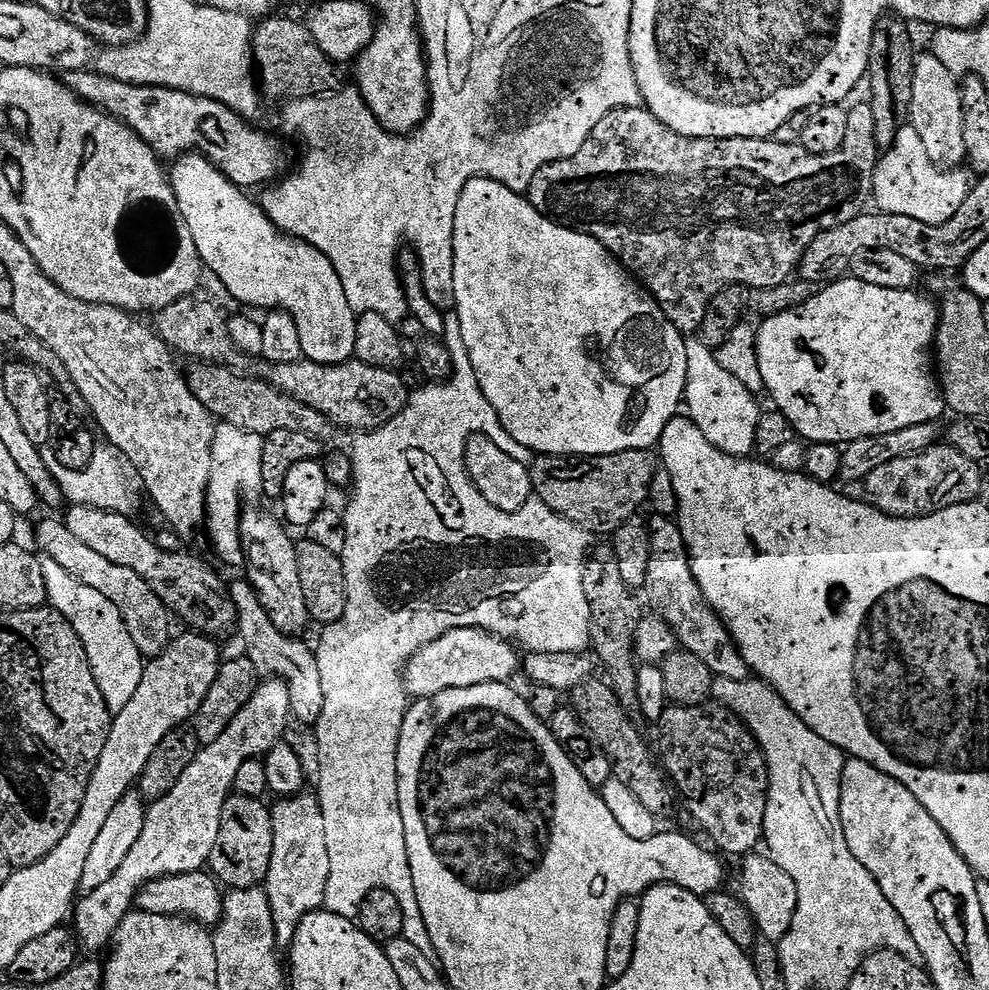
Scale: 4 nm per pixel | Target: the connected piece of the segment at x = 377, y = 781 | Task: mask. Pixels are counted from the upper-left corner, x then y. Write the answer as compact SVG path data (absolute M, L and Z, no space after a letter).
M457 363L447 380L428 382L425 385L425 388L420 388L417 392L415 389L409 395L408 405L389 424L361 431L357 435L360 437L353 442L352 448L350 447L352 458L350 491L353 492L353 496L344 512L346 550L342 557L346 574L346 610L337 624L327 625L321 631L324 633L320 636L320 645L315 645L314 648L318 662L318 674L322 674L322 694L326 694L326 706L322 706L322 718L318 718L314 732L316 732L316 760L320 763L318 795L322 806L322 818L326 818L326 851L330 853L330 882L326 882L324 908L347 920L356 920L360 915L362 902L366 898L366 894L370 894L370 890L379 888L390 890L390 894L394 894L394 898L398 898L398 902L402 906L403 939L410 941L413 946L418 946L418 950L422 950L422 954L426 954L426 958L436 960L434 942L430 942L426 922L422 922L422 910L418 910L418 894L414 894L414 878L410 874L410 858L406 854L406 830L402 826L402 810L398 802L396 751L404 715L410 707L410 697L408 691L404 689L404 668L410 657L422 646L434 642L439 636L455 628L481 628L484 632L501 636L503 640L515 642L521 649L528 652L587 653L592 642L590 602L586 598L586 589L582 586L582 574L584 573L584 562L588 559L592 546L592 542L590 542L592 538L584 528L562 518L535 496L528 499L526 505L522 506L522 510L517 512L503 512L498 510L498 506L490 506L490 502L486 502L486 498L482 498L482 494L476 489L466 470L466 446L470 437L488 436L498 446L502 446L502 450L506 450L506 454L510 454L510 458L523 464L531 465L534 453L526 446L522 446L522 442L514 442L514 438L510 438L510 434L506 434L494 406L490 406L490 402L486 402L486 394L482 394L482 390L478 386L478 378L474 374L472 364Z

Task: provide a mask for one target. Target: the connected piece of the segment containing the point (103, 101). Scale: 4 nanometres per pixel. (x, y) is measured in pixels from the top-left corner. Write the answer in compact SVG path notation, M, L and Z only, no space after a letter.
M91 67L63 73L62 79L65 86L85 104L92 104L137 132L165 161L172 162L179 157L199 153L230 182L245 190L271 185L289 171L285 141L279 135L271 136L256 128L260 126L245 120L222 102L173 88L118 82L118 78L106 78Z

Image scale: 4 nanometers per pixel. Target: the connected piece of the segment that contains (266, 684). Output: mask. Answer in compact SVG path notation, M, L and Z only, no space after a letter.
M275 678L265 679L246 702L246 706L235 715L234 721L210 744L203 745L197 752L194 762L186 768L182 777L162 799L153 801L148 807L146 822L143 824L142 834L130 854L126 854L126 862L118 866L118 874L110 878L110 882L98 886L94 891L81 895L74 905L74 931L80 947L85 953L100 954L104 947L107 949L113 943L118 926L133 911L136 903L136 893L142 885L154 878L162 878L170 874L186 874L199 872L212 859L212 851L218 842L218 831L221 829L222 807L228 801L233 791L235 775L243 762L253 758L264 758L276 744L285 739L284 731L290 725L292 714L292 699L290 690L284 681Z

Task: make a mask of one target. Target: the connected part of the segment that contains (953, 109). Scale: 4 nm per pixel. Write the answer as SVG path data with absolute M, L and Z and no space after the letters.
M935 54L917 55L910 127L918 130L926 154L942 170L956 170L967 161L966 134L962 134L962 84L955 71L946 70Z

